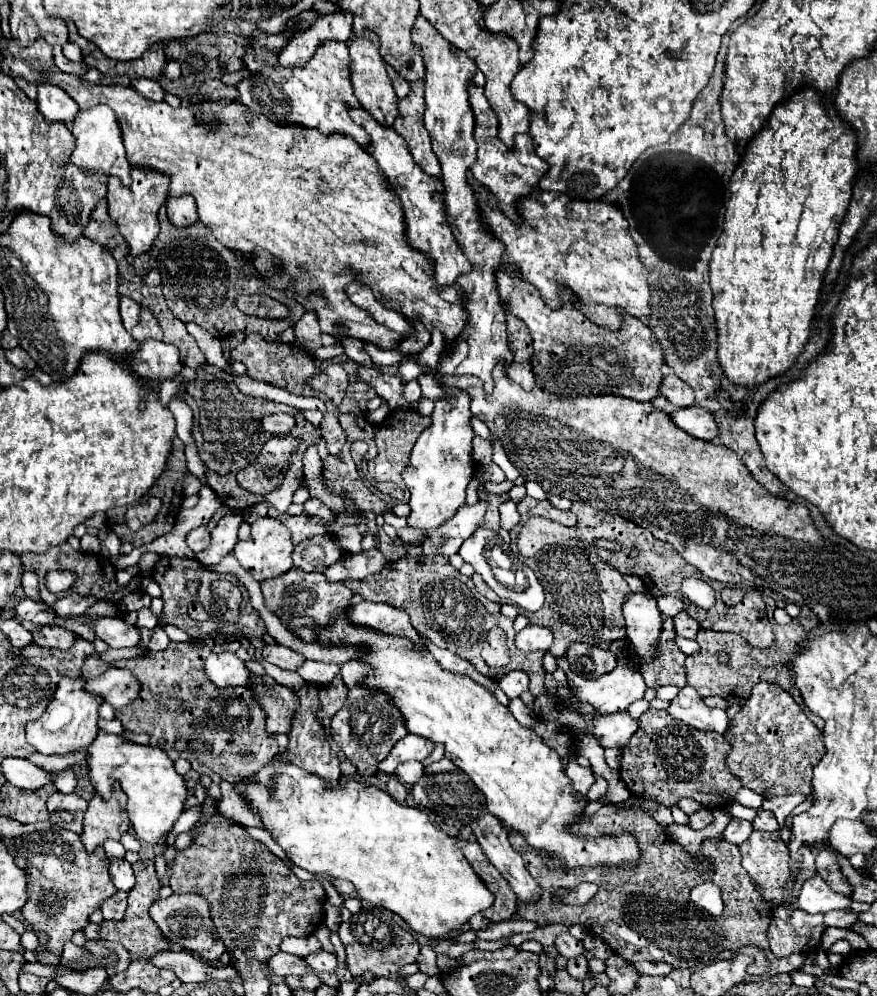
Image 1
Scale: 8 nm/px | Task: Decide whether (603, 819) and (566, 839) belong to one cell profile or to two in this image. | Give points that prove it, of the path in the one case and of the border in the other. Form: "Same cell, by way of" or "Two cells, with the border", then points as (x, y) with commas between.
Two cells, with the border (641, 859), (641, 850), (639, 849), (636, 837), (632, 833), (587, 837), (572, 830), (572, 826), (581, 822)

